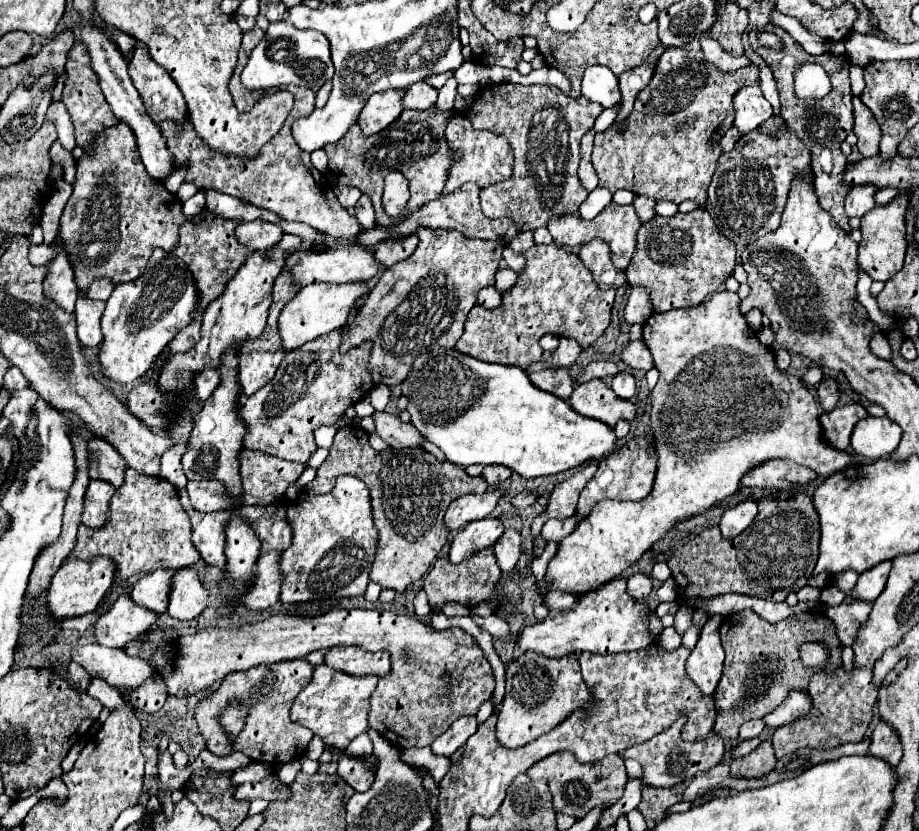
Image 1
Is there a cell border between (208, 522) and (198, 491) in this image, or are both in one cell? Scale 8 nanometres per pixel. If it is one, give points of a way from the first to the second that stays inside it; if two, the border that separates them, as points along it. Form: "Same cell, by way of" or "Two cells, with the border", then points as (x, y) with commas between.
Two cells, with the border (186, 488), (193, 509), (196, 509), (201, 513), (214, 513), (220, 510), (231, 509)

